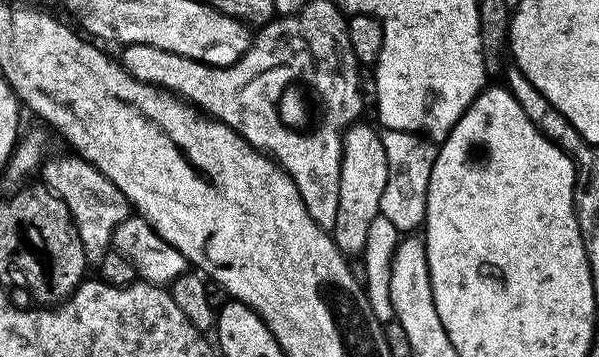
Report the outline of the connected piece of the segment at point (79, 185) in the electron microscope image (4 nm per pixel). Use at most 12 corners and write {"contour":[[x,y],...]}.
{"contour":[[77,153],[45,160],[41,182],[68,205],[98,265],[132,208]]}

